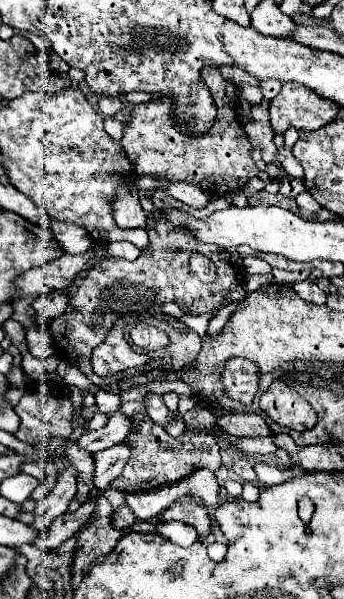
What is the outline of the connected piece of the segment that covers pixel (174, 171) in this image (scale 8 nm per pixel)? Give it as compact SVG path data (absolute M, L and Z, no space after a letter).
M217 68L201 70L201 78L209 88L217 106L217 118L213 126L201 136L185 134L173 118L173 100L157 98L133 108L133 120L125 126L121 146L129 154L139 176L151 174L159 186L167 182L185 182L197 184L203 190L213 190L215 184L233 184L239 190L249 178L259 176L259 168L251 158L251 142L245 132L245 126L239 122L235 112L235 92L237 86L225 80Z

